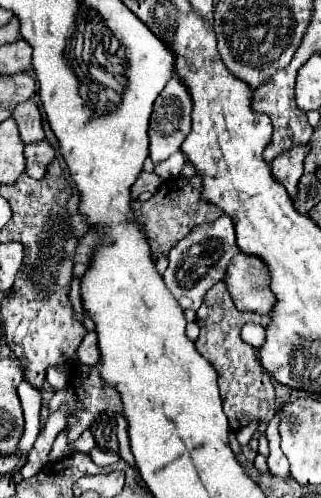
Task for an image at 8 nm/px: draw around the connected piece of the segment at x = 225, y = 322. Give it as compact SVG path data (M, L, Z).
M217 282L207 294L197 310L197 324L201 328L199 340L195 342L197 352L211 362L211 366L219 374L219 390L223 398L223 410L229 418L229 426L233 432L241 430L253 420L259 422L269 422L275 416L275 390L273 390L273 380L265 370L261 370L257 362L257 348L245 344L241 340L241 328L247 322L257 322L265 324L269 320L267 314L255 314L255 312L239 312L233 306L233 300L229 298L229 292L225 292L225 284Z

